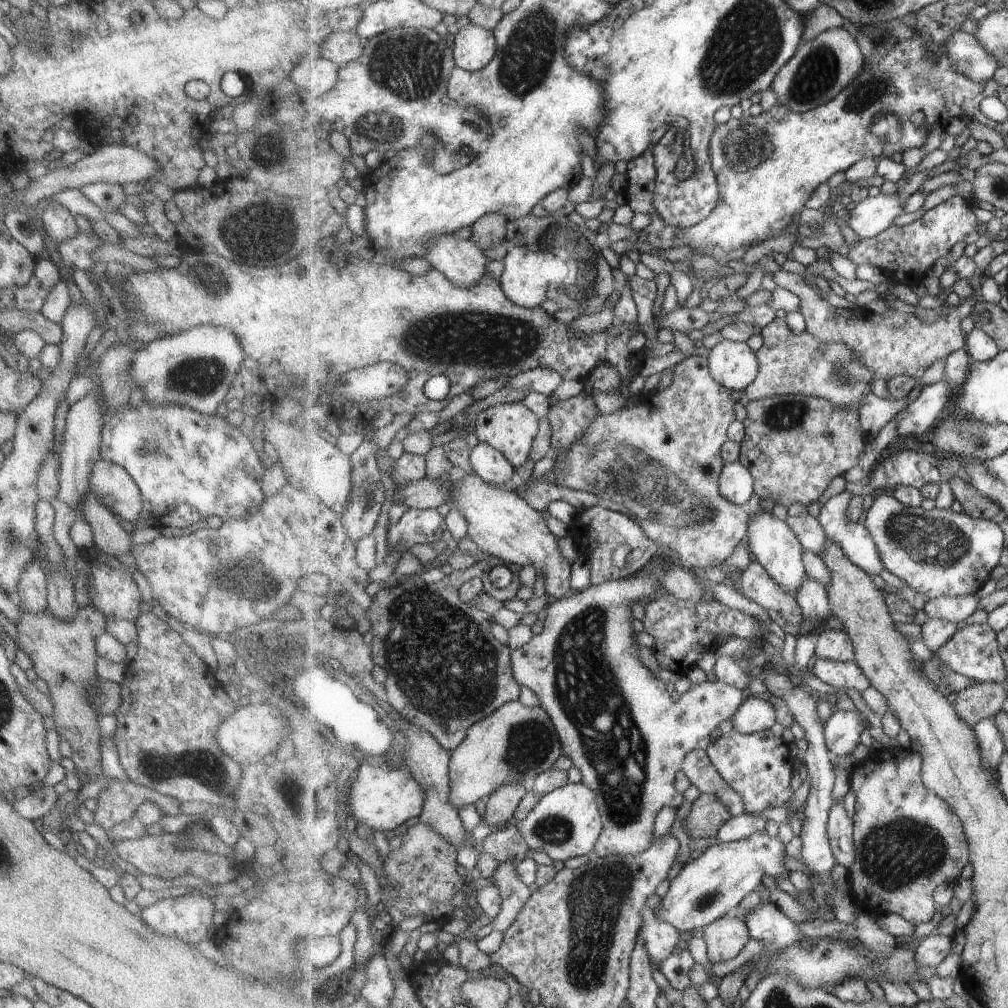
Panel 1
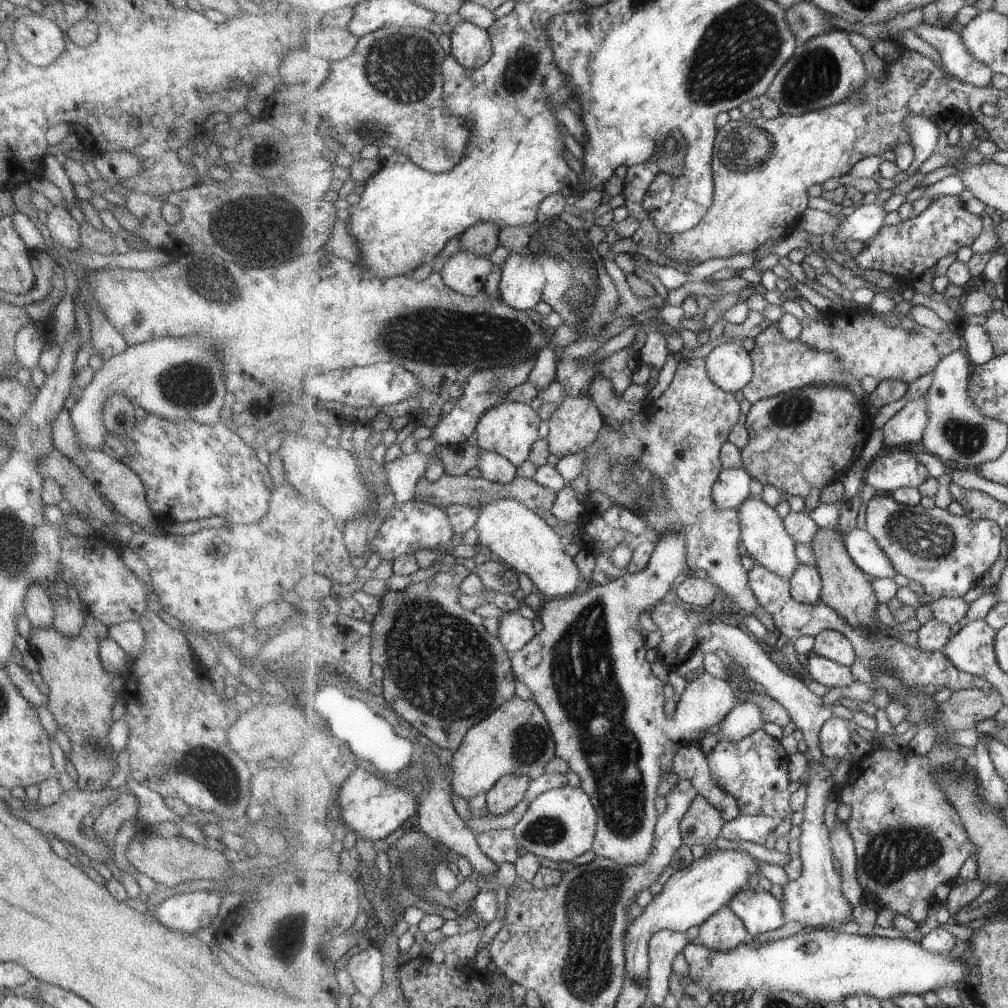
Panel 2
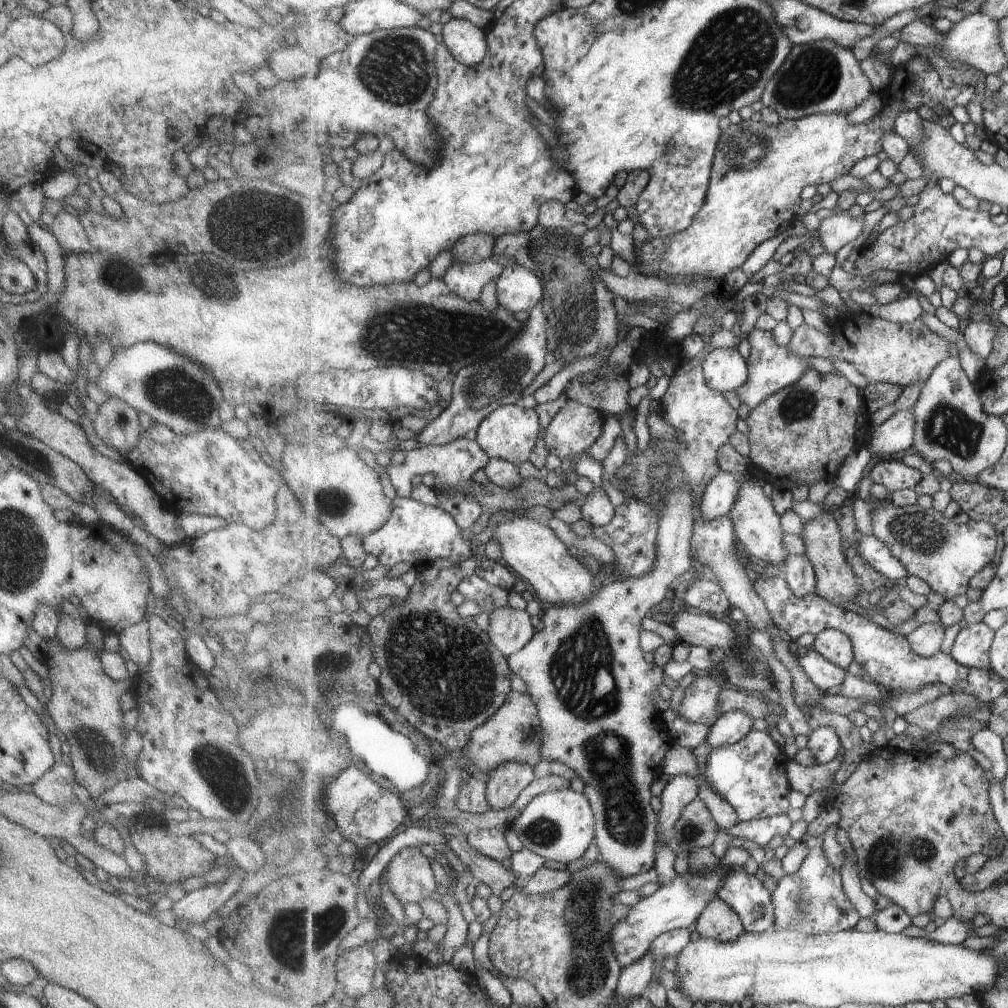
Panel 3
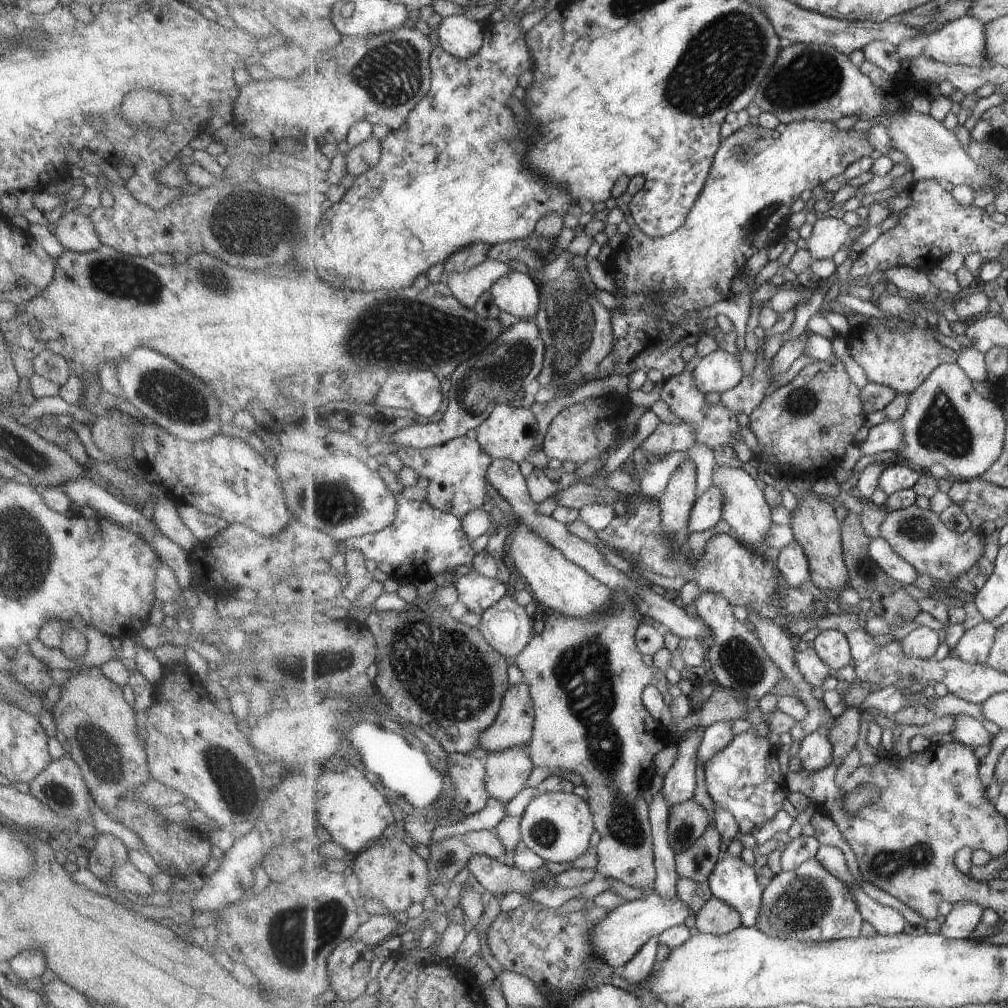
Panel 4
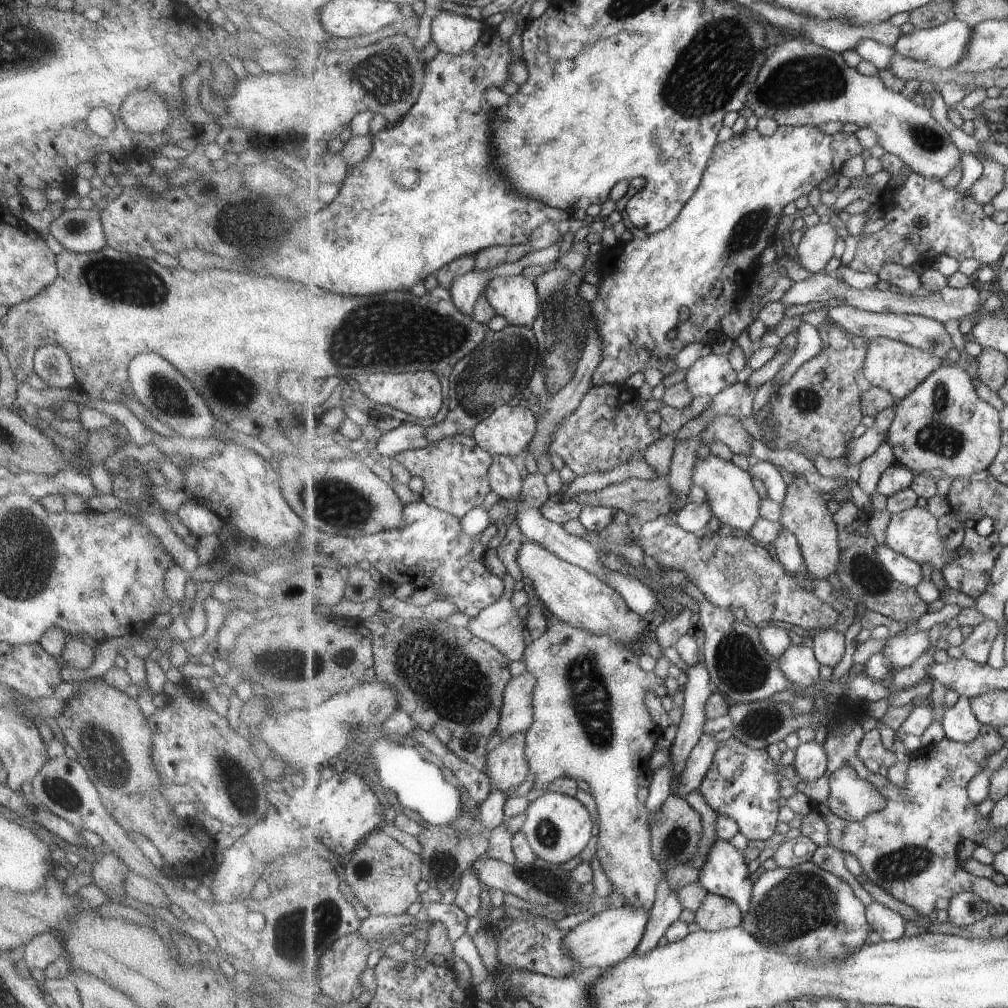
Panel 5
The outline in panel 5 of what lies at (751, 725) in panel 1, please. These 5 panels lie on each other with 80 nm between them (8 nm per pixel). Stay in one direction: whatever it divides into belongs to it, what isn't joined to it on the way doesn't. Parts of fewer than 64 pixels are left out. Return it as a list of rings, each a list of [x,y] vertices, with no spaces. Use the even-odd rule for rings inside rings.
[[[705,734],[701,738],[701,742],[695,746],[695,750],[691,752],[683,778],[679,780],[679,792],[681,797],[689,795],[695,790],[700,790],[701,784],[709,772],[709,768],[715,758],[715,752],[719,750],[719,738],[715,738],[713,734]]]

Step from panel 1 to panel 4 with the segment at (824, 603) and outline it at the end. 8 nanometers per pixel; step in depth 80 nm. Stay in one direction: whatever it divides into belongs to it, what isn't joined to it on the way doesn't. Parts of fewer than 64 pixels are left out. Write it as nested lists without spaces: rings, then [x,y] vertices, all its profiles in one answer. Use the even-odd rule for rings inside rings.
[[[798,541],[785,546],[774,559],[782,581],[789,587],[799,590],[805,582],[812,581],[809,560]]]

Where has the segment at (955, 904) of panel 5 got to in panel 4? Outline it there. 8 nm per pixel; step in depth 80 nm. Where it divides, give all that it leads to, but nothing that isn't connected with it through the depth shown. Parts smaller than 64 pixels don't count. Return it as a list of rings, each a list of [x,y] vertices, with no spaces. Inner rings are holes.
[[[977,902],[955,904],[946,916],[939,934],[947,936],[951,940],[969,939],[971,934],[975,934],[975,928],[979,928],[983,912],[985,912],[985,908]]]

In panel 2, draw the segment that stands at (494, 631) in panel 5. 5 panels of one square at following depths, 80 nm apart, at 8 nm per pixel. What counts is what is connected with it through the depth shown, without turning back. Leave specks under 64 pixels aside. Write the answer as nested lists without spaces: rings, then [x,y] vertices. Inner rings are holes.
[[[517,611],[501,617],[497,636],[511,655],[521,650],[535,635],[533,619],[525,618]]]

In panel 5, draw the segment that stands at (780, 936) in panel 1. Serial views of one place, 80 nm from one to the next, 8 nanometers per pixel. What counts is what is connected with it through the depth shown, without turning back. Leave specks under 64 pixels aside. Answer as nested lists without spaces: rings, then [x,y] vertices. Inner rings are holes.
[[[717,838],[699,881],[709,893],[733,900],[745,914],[752,906],[755,886],[747,865],[743,854],[731,842]]]

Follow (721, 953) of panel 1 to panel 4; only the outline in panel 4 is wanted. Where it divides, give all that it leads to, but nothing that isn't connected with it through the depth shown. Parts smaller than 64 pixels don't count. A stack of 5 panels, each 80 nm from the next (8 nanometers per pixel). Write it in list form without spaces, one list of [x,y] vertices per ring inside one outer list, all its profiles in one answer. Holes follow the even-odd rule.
[[[716,897],[701,908],[695,920],[695,927],[703,934],[729,934],[744,926],[741,914],[731,904]]]

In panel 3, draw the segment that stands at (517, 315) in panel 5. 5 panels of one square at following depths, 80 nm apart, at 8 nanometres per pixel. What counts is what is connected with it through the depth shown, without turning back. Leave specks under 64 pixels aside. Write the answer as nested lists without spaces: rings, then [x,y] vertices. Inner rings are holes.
[[[515,261],[513,266],[505,267],[505,272],[496,282],[498,305],[513,314],[529,312],[543,301],[544,288],[543,276]]]

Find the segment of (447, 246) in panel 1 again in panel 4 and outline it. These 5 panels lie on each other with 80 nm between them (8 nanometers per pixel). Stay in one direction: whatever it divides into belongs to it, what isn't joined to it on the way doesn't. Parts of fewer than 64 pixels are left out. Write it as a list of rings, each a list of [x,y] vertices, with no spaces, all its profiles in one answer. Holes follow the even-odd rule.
[[[489,258],[486,262],[467,270],[443,274],[441,281],[446,283],[455,298],[464,306],[474,308],[485,290],[491,291],[495,282],[511,272],[511,266],[499,260]]]

